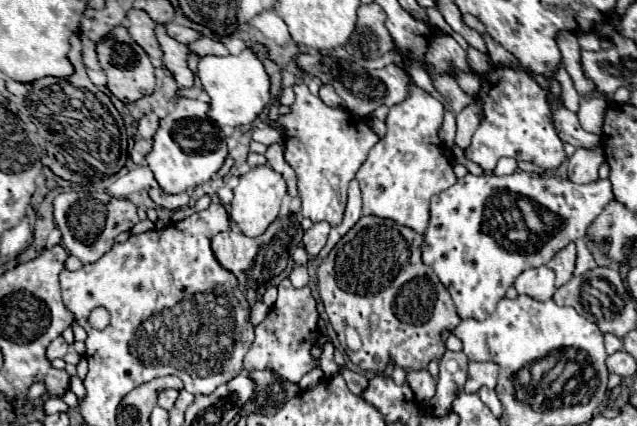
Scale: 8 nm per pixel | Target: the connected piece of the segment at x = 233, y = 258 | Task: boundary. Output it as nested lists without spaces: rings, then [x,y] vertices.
[[[286,215],[286,217],[278,217],[266,231],[264,235],[258,237],[246,237],[240,231],[226,231],[226,233],[218,233],[212,239],[212,251],[216,255],[216,259],[220,261],[220,265],[224,265],[228,271],[232,271],[242,287],[248,289],[260,289],[262,285],[266,285],[270,279],[274,279],[276,275],[280,275],[288,261],[290,261],[290,253],[288,247],[294,239],[294,235],[304,233],[304,229],[300,227],[300,219],[298,215]]]

